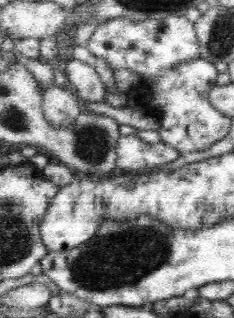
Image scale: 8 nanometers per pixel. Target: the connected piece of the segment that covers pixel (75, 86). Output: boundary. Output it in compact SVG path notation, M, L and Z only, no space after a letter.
M69 57L64 68L71 88L82 103L105 102L106 88L92 65Z

